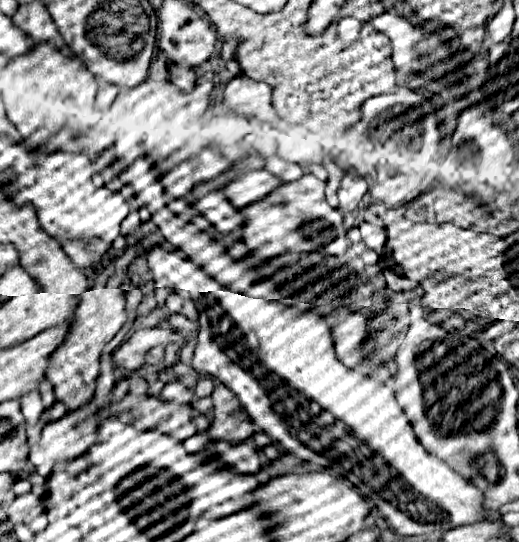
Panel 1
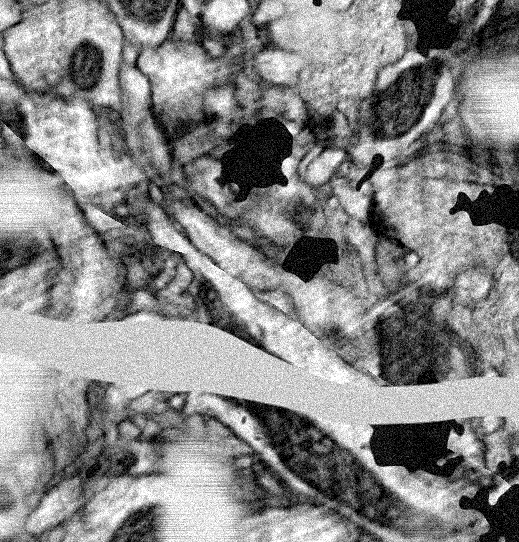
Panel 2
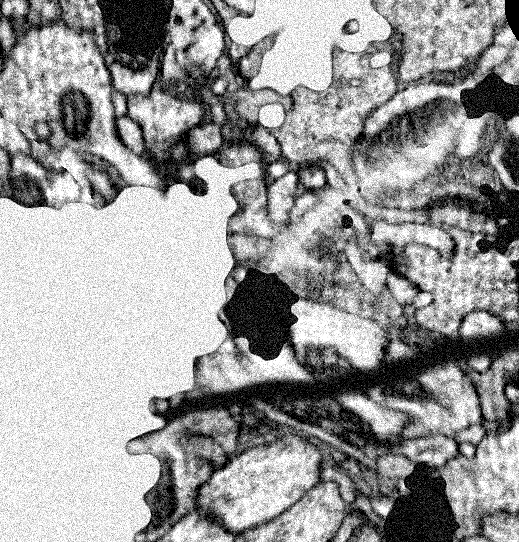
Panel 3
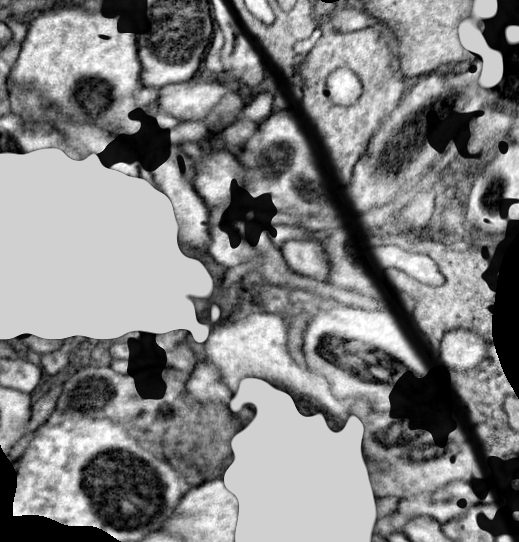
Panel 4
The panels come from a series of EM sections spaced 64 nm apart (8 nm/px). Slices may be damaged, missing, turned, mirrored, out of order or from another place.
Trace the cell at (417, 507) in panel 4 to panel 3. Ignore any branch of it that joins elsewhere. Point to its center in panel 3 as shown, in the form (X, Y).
(432, 451)

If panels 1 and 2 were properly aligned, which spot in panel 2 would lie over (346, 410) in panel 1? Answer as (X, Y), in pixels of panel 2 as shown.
(346, 436)

